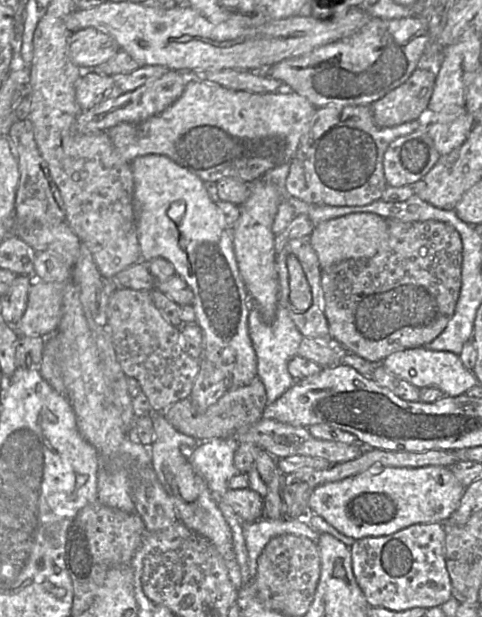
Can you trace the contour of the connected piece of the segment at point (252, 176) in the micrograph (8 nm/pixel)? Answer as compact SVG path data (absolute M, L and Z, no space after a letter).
M189 80L181 97L166 110L142 123L119 123L107 135L129 163L139 156L164 155L204 182L232 177L251 184L267 171L292 161L316 110L292 90L253 93Z

